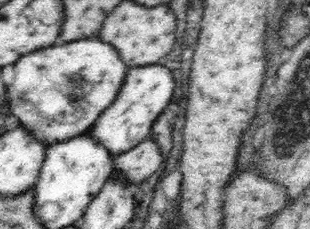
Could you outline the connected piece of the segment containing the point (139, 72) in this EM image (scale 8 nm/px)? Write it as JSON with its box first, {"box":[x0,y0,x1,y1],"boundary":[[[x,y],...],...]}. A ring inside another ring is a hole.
{"box":[89,64,173,156],"boundary":[[[151,64],[130,68],[113,104],[106,108],[89,128],[90,135],[113,156],[135,148],[149,138],[149,130],[159,127],[159,116],[171,102],[173,90],[173,75],[164,65]]]}

